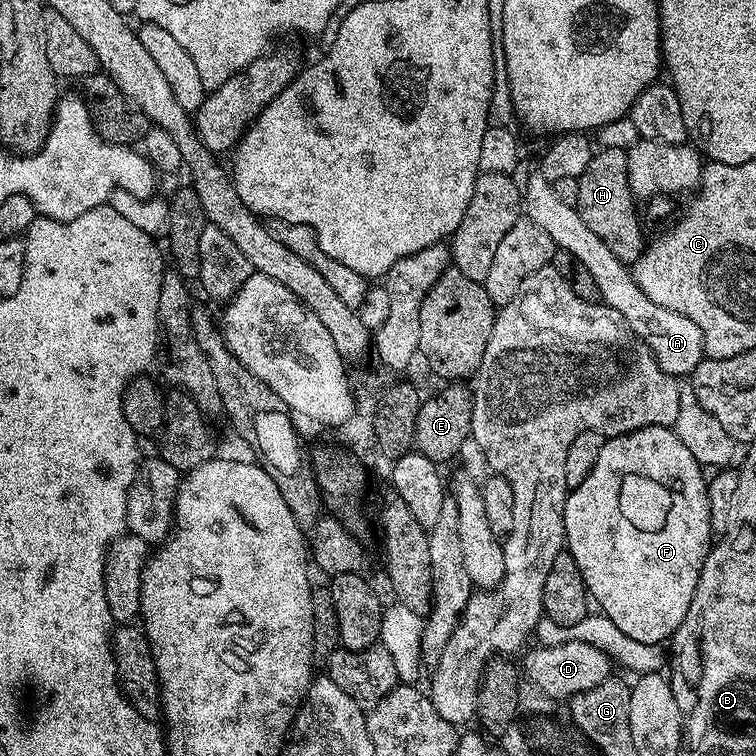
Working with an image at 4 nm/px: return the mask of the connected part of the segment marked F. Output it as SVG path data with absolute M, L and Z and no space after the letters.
M662 425L646 426L645 428L633 427L633 432L627 430L605 439L602 451L598 453L598 462L594 462L594 470L586 474L582 486L569 491L564 503L564 543L574 562L578 564L588 595L600 607L599 611L622 634L634 638L634 642L646 642L647 644L663 645L671 641L672 635L682 626L682 618L686 618L686 610L690 610L690 602L694 598L694 590L698 586L698 578L702 574L702 566L706 562L710 549L714 544L712 530L712 511L708 501L708 481L704 478L704 470L701 464L682 446L682 442L676 437L672 428L663 428Z

